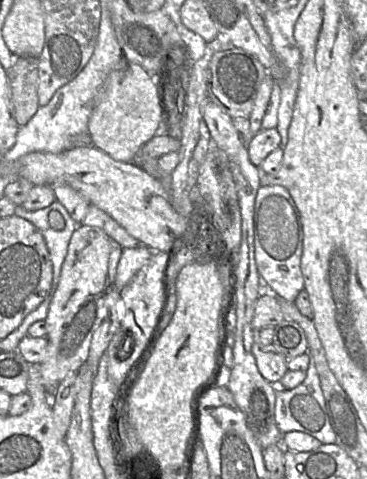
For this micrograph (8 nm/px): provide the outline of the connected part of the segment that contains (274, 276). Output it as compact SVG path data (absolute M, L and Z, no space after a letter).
M281 185L260 186L254 207L254 247L256 266L264 291L294 302L304 289L301 271L303 237L299 212L289 191Z

